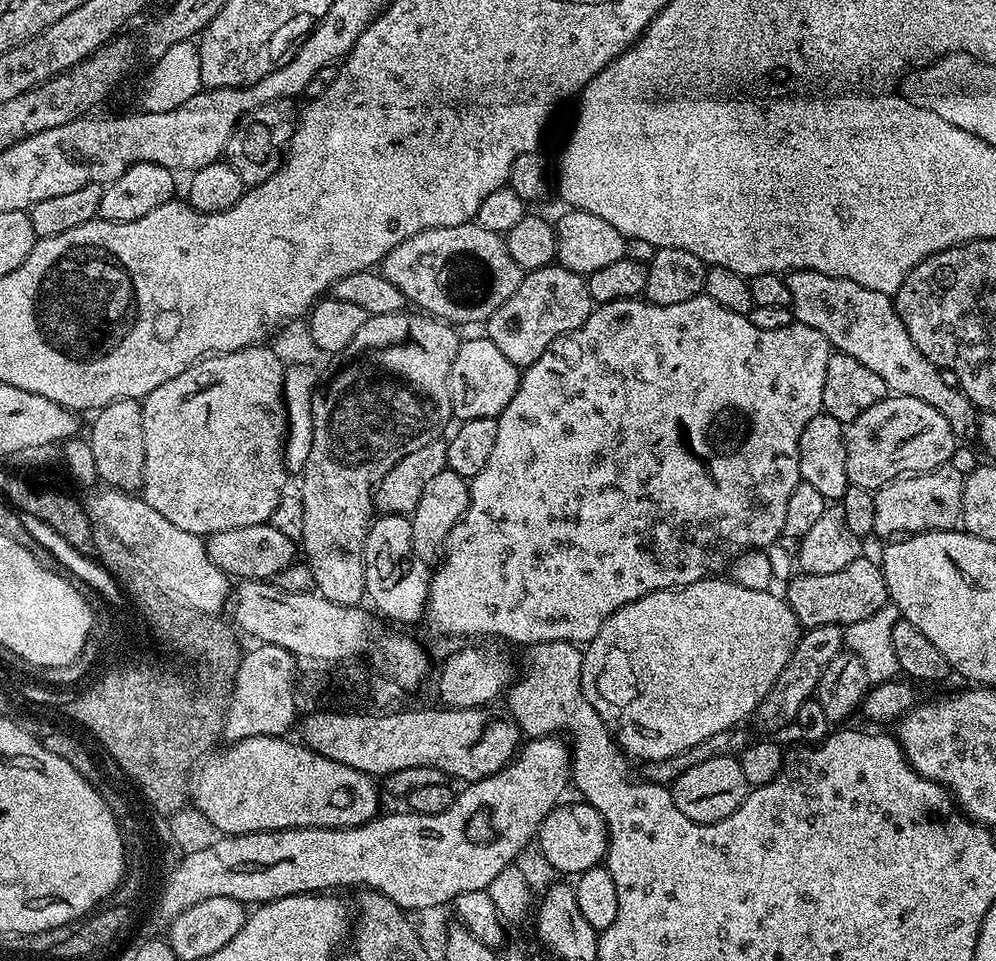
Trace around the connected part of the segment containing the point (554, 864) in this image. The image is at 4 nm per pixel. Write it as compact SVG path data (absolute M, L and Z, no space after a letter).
M577 802L557 804L555 810L540 823L538 845L544 860L556 872L565 872L568 878L575 878L581 872L597 867L608 855L608 827L602 814L594 806Z

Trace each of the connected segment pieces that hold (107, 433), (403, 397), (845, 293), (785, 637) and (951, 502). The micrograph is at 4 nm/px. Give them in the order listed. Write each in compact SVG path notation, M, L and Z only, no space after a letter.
M115 400L91 417L90 443L94 450L94 466L98 466L98 477L107 487L119 488L129 494L135 493L144 482L144 439L140 405L141 401L138 400Z
M411 311L369 316L362 326L362 330L358 330L358 334L354 334L354 342L350 342L350 346L346 346L329 359L332 361L329 362L328 369L325 370L324 376L322 372L317 386L312 392L312 449L310 454L303 457L302 460L304 481L300 484L300 536L298 535L298 540L302 545L303 559L314 574L315 591L330 602L338 602L347 608L359 605L366 596L364 590L366 586L364 551L366 550L366 534L374 519L374 497L378 482L382 482L382 478L399 460L406 458L406 454L414 454L414 450L422 450L425 437L432 434L427 434L427 432L434 431L444 419L449 419L452 416L448 379L450 378L450 366L454 366L454 354L458 354L461 337L456 336L457 329L453 325L439 318Z
M792 270L784 276L790 286L792 315L795 323L818 330L837 352L845 352L850 358L862 362L886 382L889 393L909 396L934 406L942 418L950 422L950 430L956 437L964 438L978 424L978 409L968 397L954 386L942 382L942 374L910 338L902 326L893 297L878 290L866 290L858 282L822 274L814 270Z
M705 578L685 588L668 588L664 592L651 592L641 598L619 608L615 614L606 617L598 634L589 640L583 649L582 658L582 694L594 710L610 726L616 737L616 743L629 757L637 756L640 762L670 758L680 751L688 750L698 742L711 738L722 730L730 730L745 723L744 719L755 713L756 707L766 698L769 690L775 686L778 674L790 662L792 651L800 641L802 629L796 620L794 610L790 610L787 599L783 595L775 596L775 591L746 590L746 586L738 586L730 578Z
M949 463L929 472L918 472L906 476L899 476L884 484L874 492L874 533L877 537L900 538L905 534L917 532L951 532L961 527L964 515L962 514L962 494L964 493L964 477L954 470Z

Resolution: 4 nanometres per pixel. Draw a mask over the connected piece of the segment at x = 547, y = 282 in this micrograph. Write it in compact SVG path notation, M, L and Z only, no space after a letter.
M559 266L534 268L525 275L518 290L486 321L486 335L510 362L523 370L551 348L559 336L578 330L590 318L593 307L585 277Z

